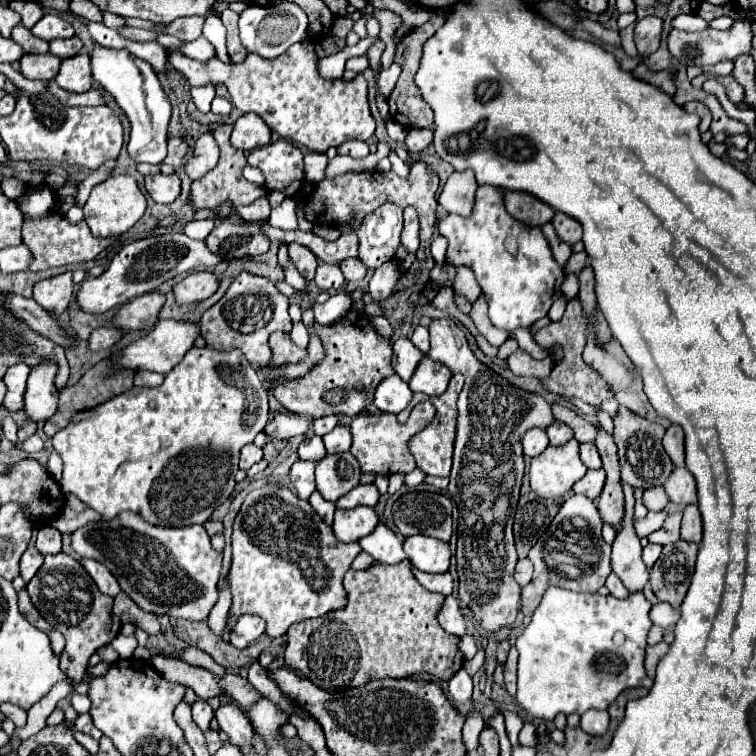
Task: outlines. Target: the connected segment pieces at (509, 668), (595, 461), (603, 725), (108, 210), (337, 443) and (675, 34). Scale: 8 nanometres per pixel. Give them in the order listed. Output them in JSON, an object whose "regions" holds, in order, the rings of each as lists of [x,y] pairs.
{"regions":[[[[515,646],[511,647],[511,652],[507,656],[507,662],[503,666],[503,674],[505,674],[505,686],[507,686],[507,692],[511,696],[515,696],[517,692],[517,648]]],[[[581,444],[581,462],[587,466],[587,468],[601,468],[601,458],[597,454],[597,448],[595,444]]],[[[587,710],[581,716],[581,728],[593,736],[603,734],[609,726],[609,714],[603,710]]],[[[111,176],[91,190],[91,196],[83,206],[83,212],[85,212],[85,222],[89,224],[93,236],[107,238],[107,236],[125,234],[143,216],[145,206],[147,206],[145,196],[139,190],[137,180],[133,176]]],[[[345,424],[335,426],[329,434],[323,436],[327,454],[337,454],[337,452],[347,452],[351,448],[351,430]]],[[[735,20],[731,30],[713,30],[705,28],[701,32],[683,32],[683,30],[671,30],[667,36],[667,46],[671,56],[685,64],[685,66],[711,66],[721,60],[735,60],[741,54],[749,54],[751,50],[751,26],[745,20]]]]}

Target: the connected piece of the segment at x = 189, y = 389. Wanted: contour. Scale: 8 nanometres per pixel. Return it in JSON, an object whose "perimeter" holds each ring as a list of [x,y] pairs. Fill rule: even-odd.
{"perimeter":[[[193,346],[185,358],[167,374],[159,388],[131,388],[127,394],[111,398],[103,406],[77,414],[77,418],[73,418],[65,430],[53,436],[53,448],[63,458],[63,478],[59,484],[63,492],[73,492],[79,500],[105,518],[115,518],[119,512],[131,510],[141,512],[147,522],[157,526],[181,528],[203,524],[211,512],[231,496],[241,446],[251,444],[255,436],[263,432],[267,418],[267,390],[263,390],[257,370],[247,362],[241,350],[213,350],[207,346]],[[181,452],[183,462],[175,462]]]}

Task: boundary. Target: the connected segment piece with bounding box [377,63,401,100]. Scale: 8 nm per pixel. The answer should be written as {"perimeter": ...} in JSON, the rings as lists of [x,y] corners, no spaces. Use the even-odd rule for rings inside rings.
{"perimeter":[[[395,63],[391,64],[387,70],[381,70],[381,74],[379,74],[379,78],[377,78],[377,90],[379,90],[379,94],[381,94],[385,100],[391,96],[393,88],[395,88],[395,84],[397,84],[399,72],[401,72],[401,68]]]}

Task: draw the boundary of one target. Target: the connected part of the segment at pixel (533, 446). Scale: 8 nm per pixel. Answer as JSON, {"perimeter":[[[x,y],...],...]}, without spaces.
{"perimeter":[[[531,428],[525,436],[523,436],[523,452],[527,458],[533,458],[537,454],[541,454],[547,446],[549,446],[549,440],[547,440],[547,434],[543,428]]]}

